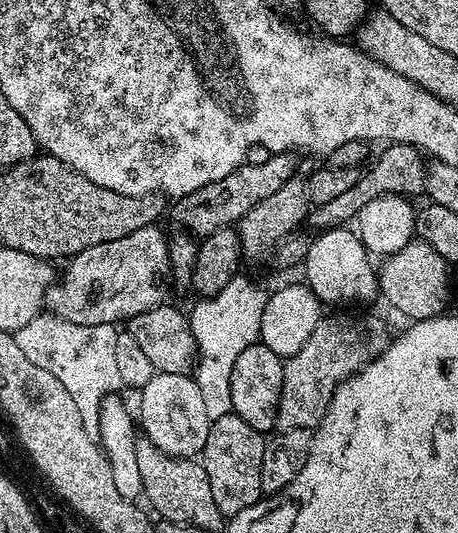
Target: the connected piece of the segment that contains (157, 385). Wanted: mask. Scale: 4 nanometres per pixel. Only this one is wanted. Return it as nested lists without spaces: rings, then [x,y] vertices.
[[[156,373],[146,387],[139,388],[138,395],[138,423],[143,434],[154,441],[162,453],[173,455],[176,459],[196,459],[206,445],[210,421],[206,417],[202,393],[198,390],[195,378],[191,374]]]

